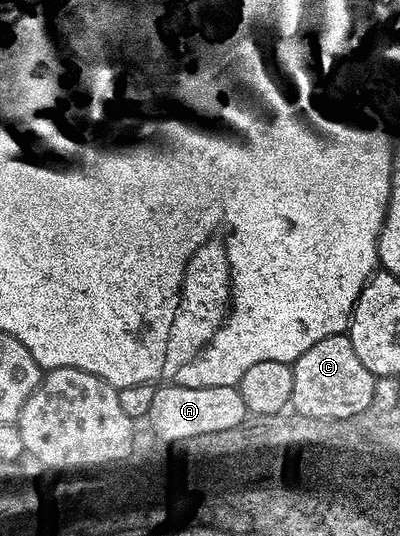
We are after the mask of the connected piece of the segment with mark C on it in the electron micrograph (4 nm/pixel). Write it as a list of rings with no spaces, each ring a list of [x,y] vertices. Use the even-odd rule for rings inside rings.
[[[348,334],[322,337],[302,357],[292,364],[294,389],[290,392],[290,407],[302,417],[355,420],[355,415],[373,406],[377,376],[362,365]]]

